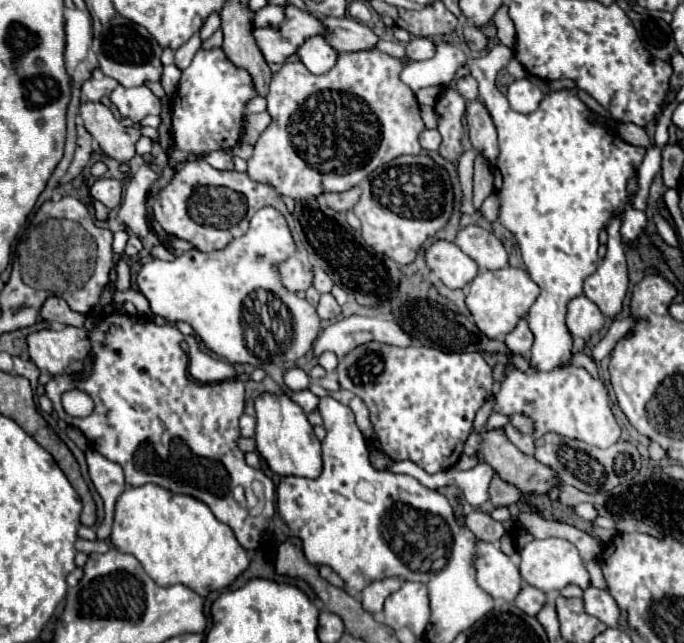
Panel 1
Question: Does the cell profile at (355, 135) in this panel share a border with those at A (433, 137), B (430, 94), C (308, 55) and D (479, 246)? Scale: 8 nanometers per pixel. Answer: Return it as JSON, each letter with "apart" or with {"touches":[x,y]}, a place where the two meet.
{"A":{"touches":[418,140]},"B":{"touches":[416,99]},"C":{"touches":[320,73]},"D":"apart"}

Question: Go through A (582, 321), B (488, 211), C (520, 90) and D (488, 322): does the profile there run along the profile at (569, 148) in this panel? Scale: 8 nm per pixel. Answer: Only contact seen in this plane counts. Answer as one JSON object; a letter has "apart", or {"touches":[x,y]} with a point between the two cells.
{"A":{"touches":[565,314]},"B":{"touches":[499,205]},"C":{"touches":[520,111]},"D":{"touches":[537,285]}}

